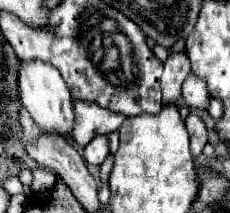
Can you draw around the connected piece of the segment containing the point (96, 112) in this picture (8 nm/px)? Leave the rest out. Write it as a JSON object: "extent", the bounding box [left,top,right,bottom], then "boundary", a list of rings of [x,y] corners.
{"extent":[71,99,127,147],"boundary":[[[73,99],[73,111],[75,111],[75,125],[71,139],[85,147],[95,135],[107,135],[121,127],[121,123],[127,119],[125,115],[115,115],[107,109],[101,109],[99,105],[93,105],[89,101],[77,101]]]}

